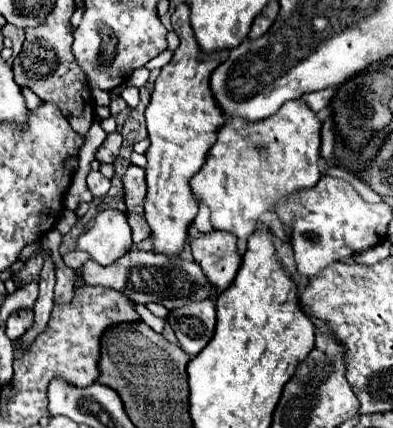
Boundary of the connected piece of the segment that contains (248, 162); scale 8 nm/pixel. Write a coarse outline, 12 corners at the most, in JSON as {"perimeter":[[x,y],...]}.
{"perimeter":[[291,100],[227,122],[191,190],[243,256],[319,182],[321,120]]}

